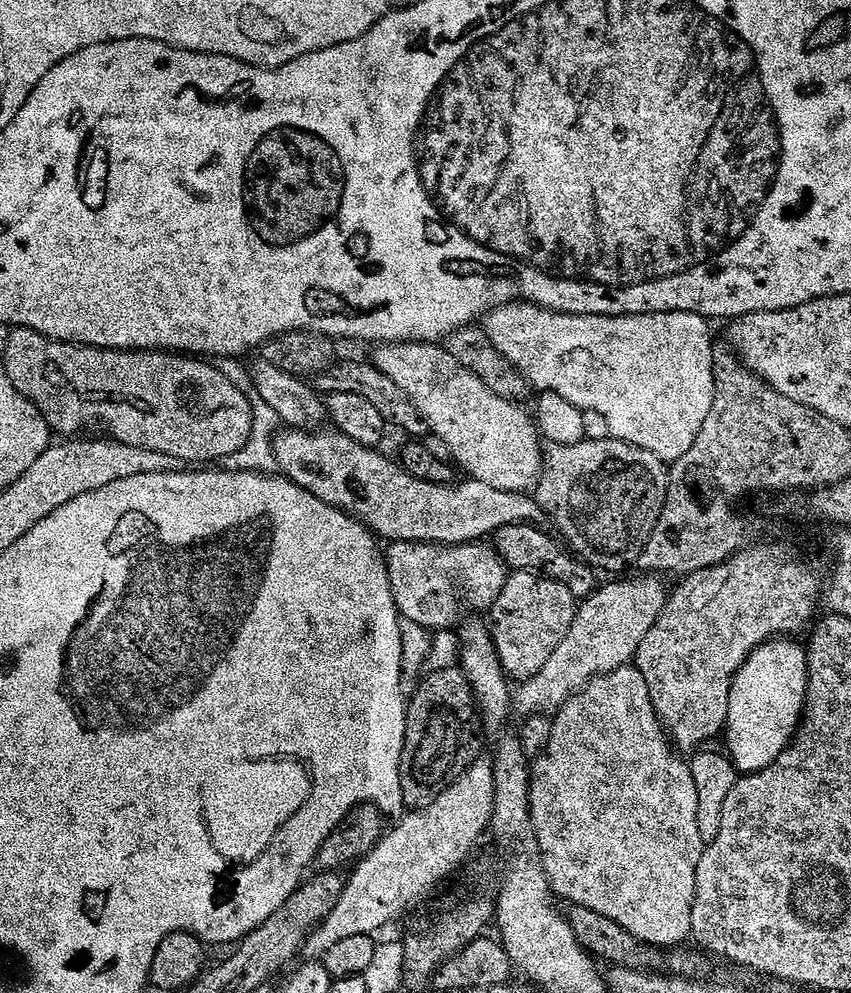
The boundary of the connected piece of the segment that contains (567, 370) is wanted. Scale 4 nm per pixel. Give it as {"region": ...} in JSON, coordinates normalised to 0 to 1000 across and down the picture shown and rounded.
{"region":[[[608,304],[595,306],[590,310],[572,315],[568,326],[570,334],[568,337],[573,345],[583,350],[593,366],[605,374],[608,371],[630,390],[631,396],[650,395],[656,397],[656,401],[665,401],[665,405],[679,409],[687,417],[696,418],[697,415],[698,418],[706,419],[711,429],[720,435],[716,436],[725,444],[767,455],[778,464],[799,463],[801,457],[806,457],[811,453],[811,449],[816,449],[837,412],[844,386],[844,380],[837,376],[837,330],[832,327],[835,325],[818,314],[760,314],[758,318],[670,318],[666,314],[649,314],[644,310],[633,310],[630,306]]]}

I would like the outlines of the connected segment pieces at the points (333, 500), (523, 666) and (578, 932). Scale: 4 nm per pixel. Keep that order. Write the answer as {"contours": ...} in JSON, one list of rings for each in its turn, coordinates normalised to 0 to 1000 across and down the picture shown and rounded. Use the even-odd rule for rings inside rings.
{"contours":[[[[334,433],[320,447],[324,467],[330,471],[328,474],[355,493],[369,497],[369,502],[383,506],[400,516],[408,516],[410,520],[429,528],[448,545],[476,544],[488,548],[539,550],[568,545],[590,530],[633,529],[640,523],[638,512],[629,503],[624,504],[626,502],[624,498],[585,493],[580,489],[571,489],[571,485],[553,481],[545,481],[542,487],[496,485],[496,481],[486,481],[462,460],[461,464],[458,460],[450,459],[450,454],[425,449],[416,445],[416,441],[407,441],[394,433],[371,434],[376,433]]],[[[602,576],[573,618],[578,624],[576,645],[593,680],[617,687],[638,675],[650,654],[671,632],[678,611],[678,601],[660,584],[625,576]]],[[[676,912],[669,913],[665,921],[667,931],[675,937],[679,949],[685,955],[694,959],[697,964],[706,968],[716,967],[714,971],[726,975],[743,975],[754,979],[784,981],[787,983],[821,984],[827,975],[827,967],[821,963],[824,960],[799,959],[804,957],[786,957],[760,951],[750,946],[740,937],[726,933],[717,924],[707,924],[707,920],[698,920],[698,916],[689,916]],[[706,963],[706,964],[705,964]]]]}

